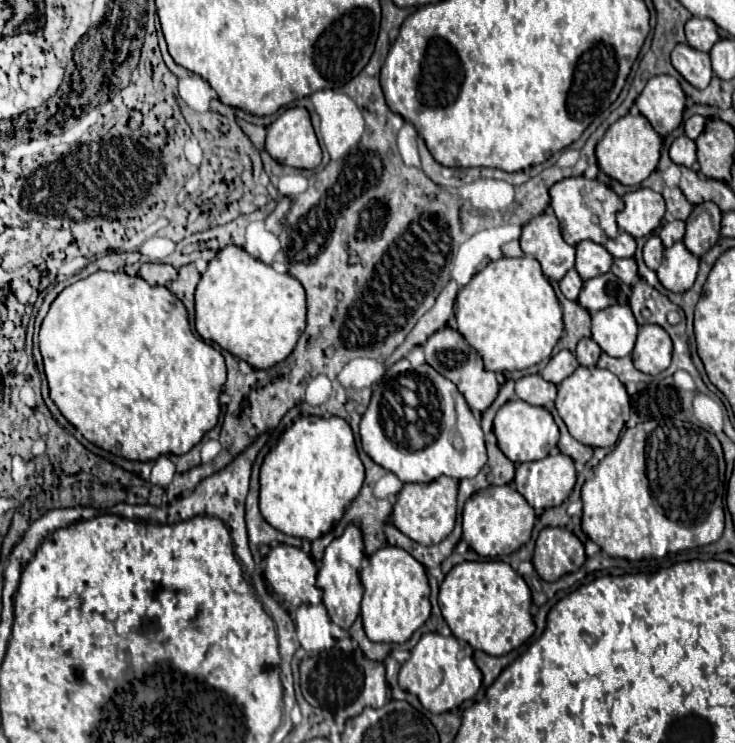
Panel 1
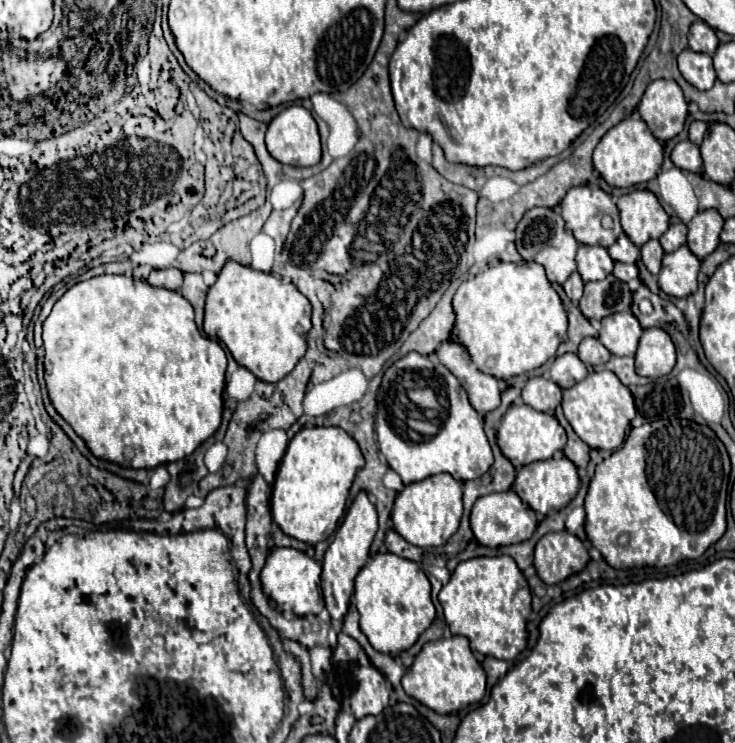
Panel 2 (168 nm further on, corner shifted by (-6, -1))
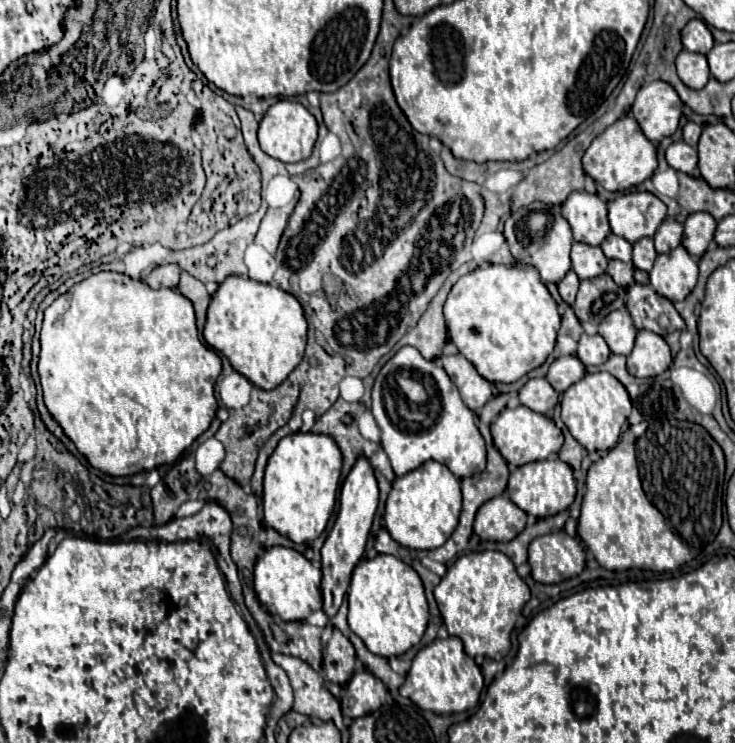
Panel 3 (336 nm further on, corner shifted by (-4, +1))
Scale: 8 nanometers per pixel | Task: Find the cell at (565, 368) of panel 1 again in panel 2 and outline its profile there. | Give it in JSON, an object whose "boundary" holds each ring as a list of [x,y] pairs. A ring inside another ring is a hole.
{"boundary":[[[562,354],[556,356],[554,364],[552,364],[552,380],[564,390],[574,386],[576,382],[580,382],[582,378],[586,378],[588,370],[586,364],[576,356],[576,354]]]}

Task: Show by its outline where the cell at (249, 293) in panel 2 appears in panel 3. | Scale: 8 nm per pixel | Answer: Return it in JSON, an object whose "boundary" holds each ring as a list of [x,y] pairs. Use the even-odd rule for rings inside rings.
{"boundary":[[[232,274],[212,294],[202,336],[210,348],[230,360],[236,372],[260,388],[272,390],[302,362],[306,330],[304,310],[290,292],[280,290],[272,282],[264,284]]]}

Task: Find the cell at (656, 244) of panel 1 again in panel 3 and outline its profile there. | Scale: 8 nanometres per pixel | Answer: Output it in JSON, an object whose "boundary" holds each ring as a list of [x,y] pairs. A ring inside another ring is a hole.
{"boundary":[[[642,238],[634,244],[634,254],[632,254],[632,262],[636,268],[650,272],[654,258],[656,258],[656,248],[654,248],[654,240],[652,238]]]}

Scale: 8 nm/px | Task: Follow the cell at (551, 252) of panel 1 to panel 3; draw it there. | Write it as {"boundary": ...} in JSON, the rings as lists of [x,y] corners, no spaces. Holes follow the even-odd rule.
{"boundary":[[[534,202],[530,206],[524,206],[520,208],[518,212],[514,212],[506,224],[504,224],[504,236],[506,236],[506,242],[510,246],[510,252],[512,256],[522,262],[522,264],[532,264],[540,270],[540,278],[544,284],[548,282],[560,282],[566,272],[571,269],[572,262],[570,259],[570,251],[573,244],[573,235],[570,224],[566,222],[566,218],[562,218],[560,210],[558,208],[550,208],[546,204],[540,204],[540,202]],[[534,214],[542,214],[546,220],[542,226],[536,226],[536,228],[530,228],[528,226],[528,220],[530,216]]]}

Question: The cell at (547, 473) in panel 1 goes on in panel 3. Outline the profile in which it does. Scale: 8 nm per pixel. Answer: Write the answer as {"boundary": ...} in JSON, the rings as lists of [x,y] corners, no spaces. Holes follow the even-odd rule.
{"boundary":[[[548,458],[542,462],[530,462],[524,466],[518,466],[508,480],[506,496],[522,508],[526,514],[532,514],[536,518],[544,518],[548,514],[556,514],[566,510],[574,498],[576,498],[576,480],[572,476],[572,468],[558,460],[558,458]]]}

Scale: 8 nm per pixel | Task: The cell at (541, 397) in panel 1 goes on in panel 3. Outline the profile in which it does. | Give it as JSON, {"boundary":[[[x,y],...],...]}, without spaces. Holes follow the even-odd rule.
{"boundary":[[[530,378],[518,394],[520,402],[538,414],[548,414],[558,402],[558,394],[546,378]]]}

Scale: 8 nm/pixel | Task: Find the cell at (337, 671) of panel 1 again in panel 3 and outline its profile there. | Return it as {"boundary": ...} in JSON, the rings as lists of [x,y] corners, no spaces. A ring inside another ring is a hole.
{"boundary":[[[368,670],[358,672],[346,686],[346,694],[342,698],[342,710],[348,718],[358,718],[360,714],[370,714],[382,706],[386,688],[374,678]]]}

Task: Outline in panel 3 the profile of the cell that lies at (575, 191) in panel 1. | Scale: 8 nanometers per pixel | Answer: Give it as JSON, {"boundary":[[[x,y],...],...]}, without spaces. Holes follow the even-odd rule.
{"boundary":[[[572,192],[562,204],[562,216],[570,222],[576,242],[600,246],[610,234],[608,206],[596,194]]]}

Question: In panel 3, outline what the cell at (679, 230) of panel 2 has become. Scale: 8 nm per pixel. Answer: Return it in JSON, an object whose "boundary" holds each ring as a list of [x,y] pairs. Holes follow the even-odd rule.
{"boundary":[[[666,218],[660,228],[656,230],[654,234],[654,242],[656,242],[656,252],[658,254],[664,254],[664,252],[670,252],[674,250],[676,246],[680,246],[682,242],[682,234],[684,234],[684,228],[678,220],[674,218]]]}

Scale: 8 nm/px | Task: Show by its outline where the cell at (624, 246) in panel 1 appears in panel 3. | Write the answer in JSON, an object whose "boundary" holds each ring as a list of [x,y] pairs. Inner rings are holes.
{"boundary":[[[610,234],[602,244],[600,244],[602,252],[606,258],[616,258],[622,262],[632,262],[632,244],[626,242],[622,236]]]}

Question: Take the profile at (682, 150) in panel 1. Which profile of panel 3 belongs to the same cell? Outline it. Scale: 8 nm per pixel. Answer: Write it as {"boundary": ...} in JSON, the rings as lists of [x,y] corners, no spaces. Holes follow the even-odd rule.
{"boundary":[[[680,140],[680,142],[674,142],[668,146],[666,160],[674,170],[694,174],[696,166],[698,166],[698,152],[696,152],[696,148],[692,148]]]}

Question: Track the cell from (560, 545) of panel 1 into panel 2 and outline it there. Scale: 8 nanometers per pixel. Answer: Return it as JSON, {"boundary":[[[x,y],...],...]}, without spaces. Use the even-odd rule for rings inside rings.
{"boundary":[[[566,530],[548,532],[536,544],[534,566],[544,584],[558,584],[584,570],[588,558],[588,550],[574,534]]]}

